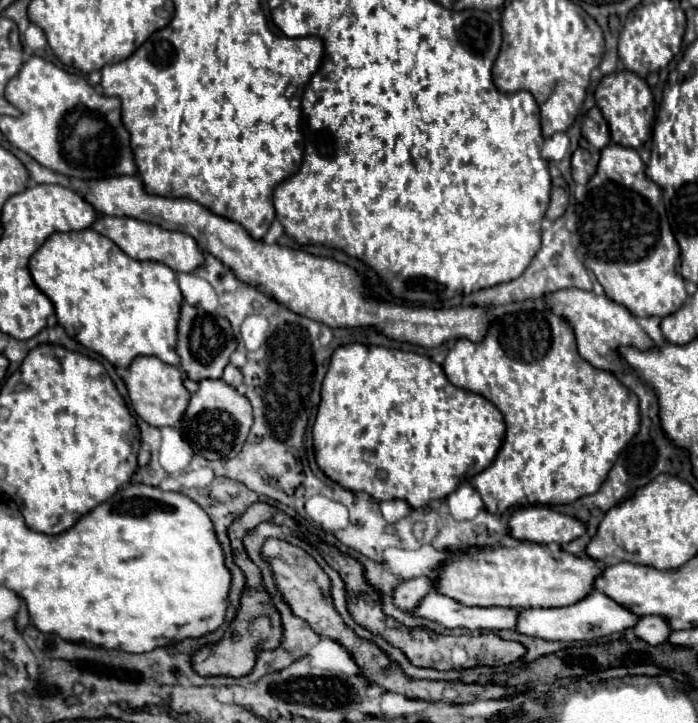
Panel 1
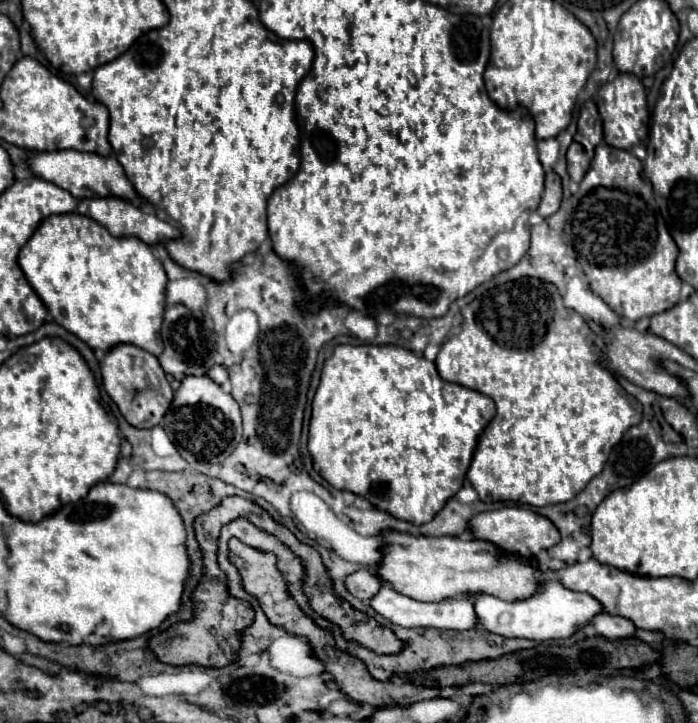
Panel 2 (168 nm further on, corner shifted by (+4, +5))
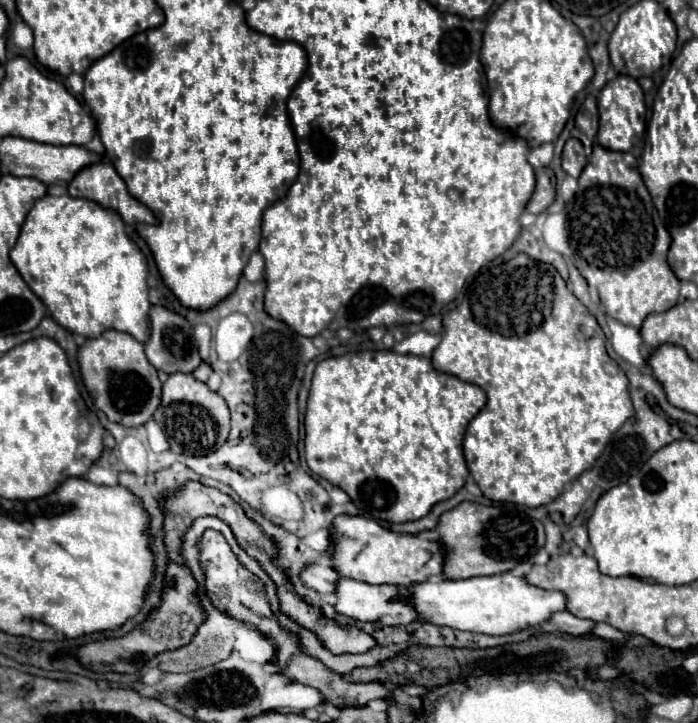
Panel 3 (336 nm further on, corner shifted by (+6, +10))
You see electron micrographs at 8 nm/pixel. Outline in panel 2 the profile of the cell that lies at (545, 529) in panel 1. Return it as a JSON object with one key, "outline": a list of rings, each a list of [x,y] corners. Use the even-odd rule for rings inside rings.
{"outline":[[[508,505],[502,509],[480,513],[470,521],[470,529],[478,539],[492,541],[500,549],[516,553],[526,559],[538,555],[542,549],[550,549],[552,545],[556,545],[560,541],[560,531],[548,517],[542,517],[536,511],[526,509],[526,507],[518,507],[518,505]]]}

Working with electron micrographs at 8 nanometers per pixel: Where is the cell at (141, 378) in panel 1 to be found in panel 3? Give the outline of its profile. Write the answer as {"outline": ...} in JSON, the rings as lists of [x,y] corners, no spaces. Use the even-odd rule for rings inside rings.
{"outline":[[[104,330],[96,338],[86,338],[86,342],[78,348],[78,366],[94,406],[102,410],[110,422],[122,426],[140,426],[152,418],[160,404],[162,384],[158,380],[156,368],[144,354],[144,346],[130,334]]]}

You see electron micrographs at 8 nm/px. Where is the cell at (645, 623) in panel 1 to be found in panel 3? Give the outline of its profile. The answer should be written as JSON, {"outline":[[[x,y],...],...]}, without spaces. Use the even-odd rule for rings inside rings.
{"outline":[[[562,610],[560,614],[552,614],[552,618],[550,618],[548,622],[556,624],[562,632],[572,634],[572,636],[582,636],[582,634],[588,634],[588,632],[592,630],[592,626],[594,626],[594,622],[592,622],[592,620],[582,620],[582,618],[576,618],[576,616],[572,616],[570,612],[566,612],[566,610]]]}

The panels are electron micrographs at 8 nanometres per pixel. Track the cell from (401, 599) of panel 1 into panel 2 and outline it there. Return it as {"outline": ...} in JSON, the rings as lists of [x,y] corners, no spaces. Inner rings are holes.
{"outline":[[[362,567],[346,579],[346,589],[362,601],[370,601],[382,587],[382,579],[378,579],[378,575],[374,575],[374,571],[370,571],[368,567]]]}

